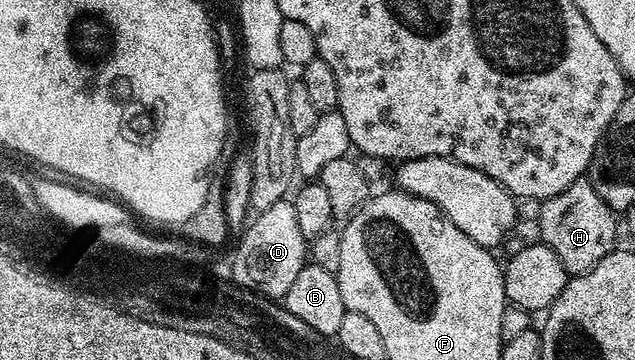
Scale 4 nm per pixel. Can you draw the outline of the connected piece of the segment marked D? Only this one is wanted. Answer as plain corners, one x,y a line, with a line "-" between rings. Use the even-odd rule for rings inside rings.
291,201
270,205
270,209
259,212
255,218
245,229
236,247
230,275
237,287
276,301
288,292
290,285
294,285
298,273
302,273
310,247
298,230
298,220

